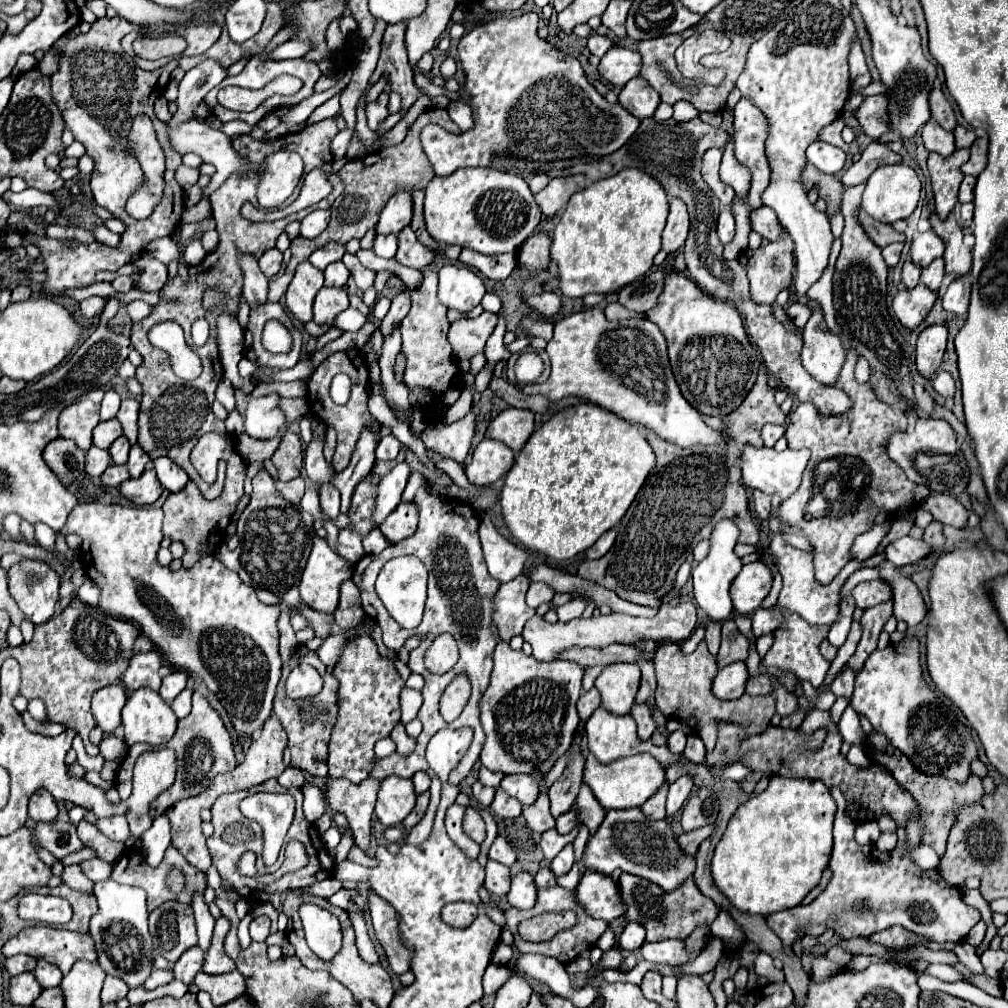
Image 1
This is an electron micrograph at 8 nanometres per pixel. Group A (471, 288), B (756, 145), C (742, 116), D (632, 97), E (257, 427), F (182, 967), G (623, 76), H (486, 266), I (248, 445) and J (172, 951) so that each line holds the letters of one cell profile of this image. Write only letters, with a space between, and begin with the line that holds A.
A
B C
D
E
F
G
H
I
J

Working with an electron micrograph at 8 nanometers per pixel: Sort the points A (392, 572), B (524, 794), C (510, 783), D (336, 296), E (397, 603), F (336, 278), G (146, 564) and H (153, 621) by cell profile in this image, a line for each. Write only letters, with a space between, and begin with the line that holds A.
A E
B C
D
F
G H

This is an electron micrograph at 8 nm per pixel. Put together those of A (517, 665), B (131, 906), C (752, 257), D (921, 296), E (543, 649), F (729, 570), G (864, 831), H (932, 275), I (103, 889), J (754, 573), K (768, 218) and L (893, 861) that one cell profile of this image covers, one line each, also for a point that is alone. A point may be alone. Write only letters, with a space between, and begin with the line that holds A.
A
B I
C
D
E
F
G
H
J
K
L

